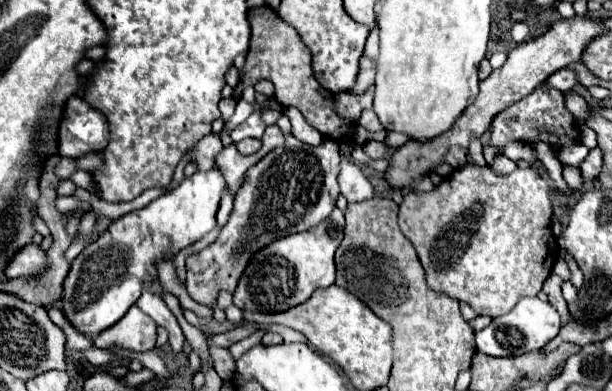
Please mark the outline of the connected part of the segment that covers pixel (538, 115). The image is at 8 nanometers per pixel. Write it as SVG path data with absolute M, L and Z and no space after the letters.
M540 84L538 90L534 90L530 96L522 98L520 102L508 106L500 114L496 114L492 122L492 144L498 148L504 148L512 138L518 140L544 140L552 148L562 148L578 142L578 130L572 122L572 114L564 106L564 96L562 92L554 90L548 84Z

